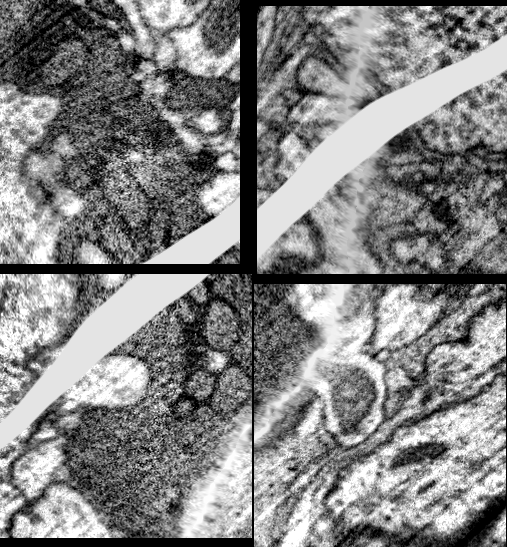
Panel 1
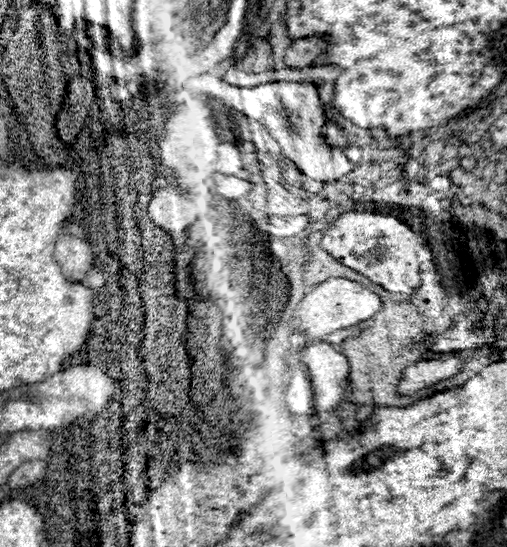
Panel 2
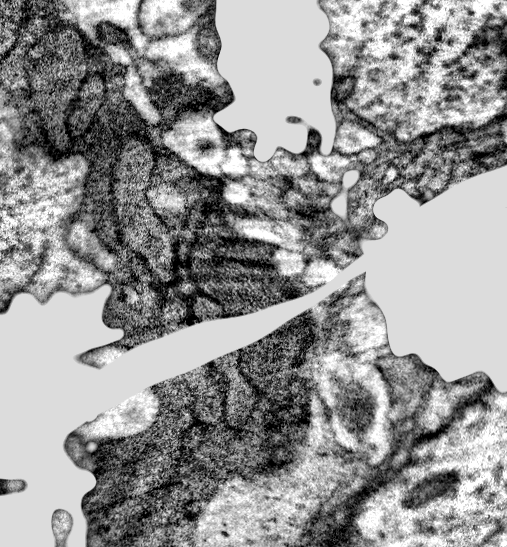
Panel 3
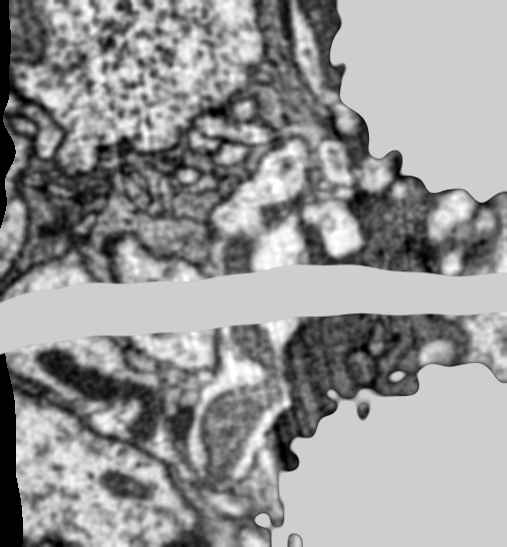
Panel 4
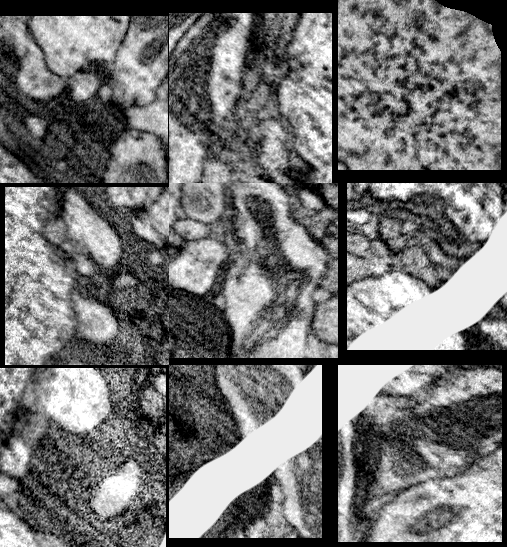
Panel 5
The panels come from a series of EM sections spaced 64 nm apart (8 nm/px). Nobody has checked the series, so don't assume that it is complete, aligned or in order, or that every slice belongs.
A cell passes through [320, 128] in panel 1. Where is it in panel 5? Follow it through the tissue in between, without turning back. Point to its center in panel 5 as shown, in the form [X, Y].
[310, 200]

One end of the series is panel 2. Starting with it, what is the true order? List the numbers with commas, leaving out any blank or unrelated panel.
2, 3, 1, 4, 5

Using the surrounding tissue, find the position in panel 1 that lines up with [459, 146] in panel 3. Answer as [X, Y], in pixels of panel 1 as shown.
[496, 160]

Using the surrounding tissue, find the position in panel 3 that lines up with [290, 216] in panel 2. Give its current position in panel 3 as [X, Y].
[301, 225]

